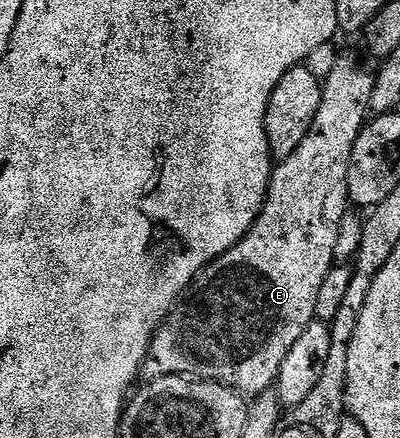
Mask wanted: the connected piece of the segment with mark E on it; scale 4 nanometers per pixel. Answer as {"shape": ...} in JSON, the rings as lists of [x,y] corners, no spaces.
{"shape":[[[340,59],[328,77],[323,78],[318,115],[314,115],[314,124],[306,139],[273,168],[264,205],[248,232],[230,247],[230,251],[205,265],[188,286],[186,296],[172,306],[164,324],[156,328],[142,366],[145,378],[191,377],[217,381],[252,399],[269,392],[277,384],[287,353],[316,320],[318,291],[322,291],[322,283],[326,283],[334,268],[332,260],[340,245],[340,224],[344,221],[350,196],[348,172],[352,166],[352,152],[370,117],[374,80],[372,73],[359,67],[356,61]]]}

